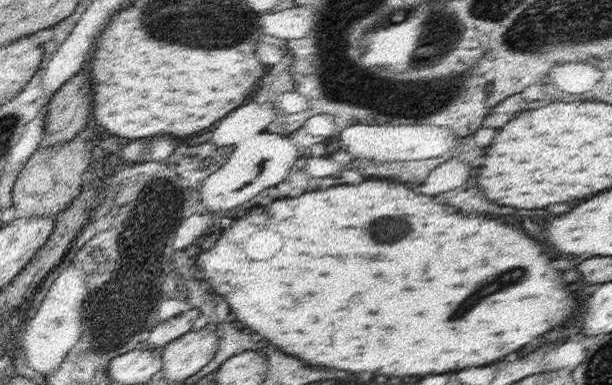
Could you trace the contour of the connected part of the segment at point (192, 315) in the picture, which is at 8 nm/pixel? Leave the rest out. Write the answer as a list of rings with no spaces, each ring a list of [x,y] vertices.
[[[194,305],[194,308],[182,315],[174,316],[170,320],[161,321],[150,332],[150,338],[148,338],[146,346],[151,348],[156,346],[158,348],[165,347],[169,342],[180,338],[180,336],[190,331],[192,325],[200,316],[199,306]]]

